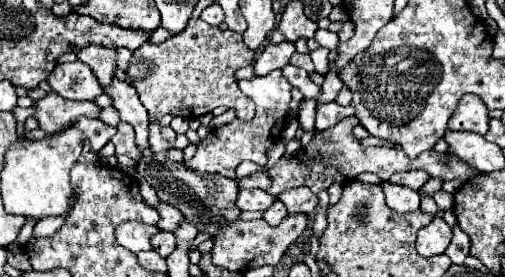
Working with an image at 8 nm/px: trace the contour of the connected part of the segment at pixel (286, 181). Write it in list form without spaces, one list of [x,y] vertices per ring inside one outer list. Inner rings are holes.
[[[349,116],[347,120],[341,120],[339,124],[335,124],[333,128],[327,128],[323,132],[315,132],[313,140],[301,148],[299,154],[295,154],[293,158],[281,158],[271,170],[265,170],[265,174],[273,180],[269,186],[269,194],[277,196],[285,190],[291,188],[299,188],[299,186],[307,186],[313,194],[319,194],[321,190],[327,190],[333,182],[341,182],[347,184],[349,180],[357,178],[361,172],[373,172],[377,176],[381,176],[383,180],[387,180],[391,174],[399,172],[399,170],[425,170],[431,176],[439,176],[443,180],[453,180],[453,178],[463,178],[467,180],[475,170],[467,168],[467,164],[461,164],[455,156],[439,154],[435,150],[423,152],[419,156],[419,160],[409,160],[407,154],[401,148],[363,148],[361,142],[353,136],[353,128],[357,126],[357,118]],[[443,160],[449,160],[449,164],[443,164]]]

